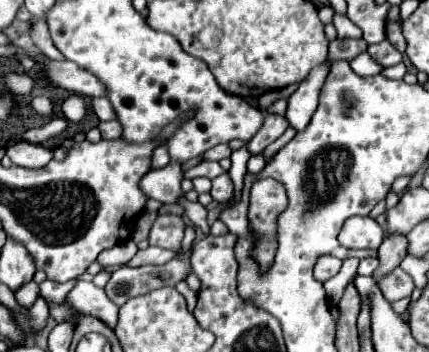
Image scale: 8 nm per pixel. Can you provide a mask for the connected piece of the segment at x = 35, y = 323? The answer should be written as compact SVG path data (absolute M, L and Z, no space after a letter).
M39 296L33 307L29 309L30 325L33 329L41 329L43 325L47 323L47 317L49 317L49 305L43 297Z

